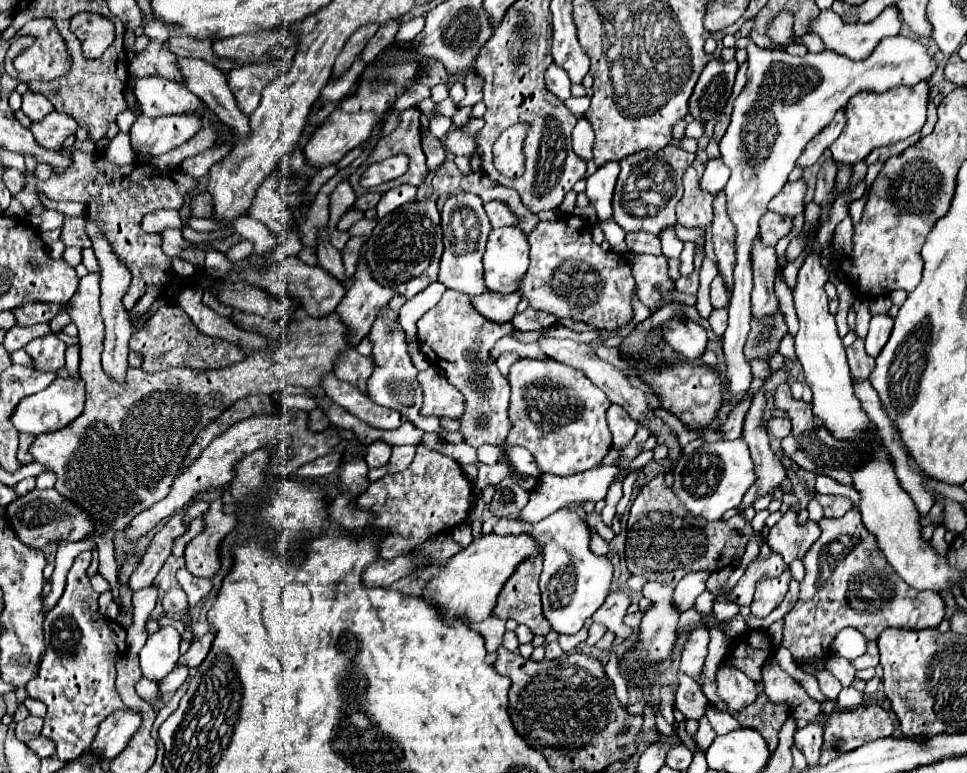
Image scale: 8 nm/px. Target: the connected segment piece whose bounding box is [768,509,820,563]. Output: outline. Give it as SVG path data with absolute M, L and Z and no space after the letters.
M784 511L782 519L770 527L768 533L768 545L772 551L780 553L786 563L800 557L816 539L820 537L820 527L814 521L806 521L806 525L798 523L798 517L794 511Z

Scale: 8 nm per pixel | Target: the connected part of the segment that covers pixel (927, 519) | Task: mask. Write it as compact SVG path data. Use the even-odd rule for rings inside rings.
M934 503L928 515L920 515L920 525L924 527L928 523L942 523L942 505L940 503Z

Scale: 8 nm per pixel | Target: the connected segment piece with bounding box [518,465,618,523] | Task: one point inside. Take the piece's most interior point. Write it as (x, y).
(551, 493)

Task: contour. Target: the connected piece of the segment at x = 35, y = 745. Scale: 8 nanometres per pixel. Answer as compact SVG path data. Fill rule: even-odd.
M36 737L36 739L32 739L32 741L28 741L26 743L36 755L40 755L40 757L50 757L50 755L54 755L54 741L50 739L50 737Z

